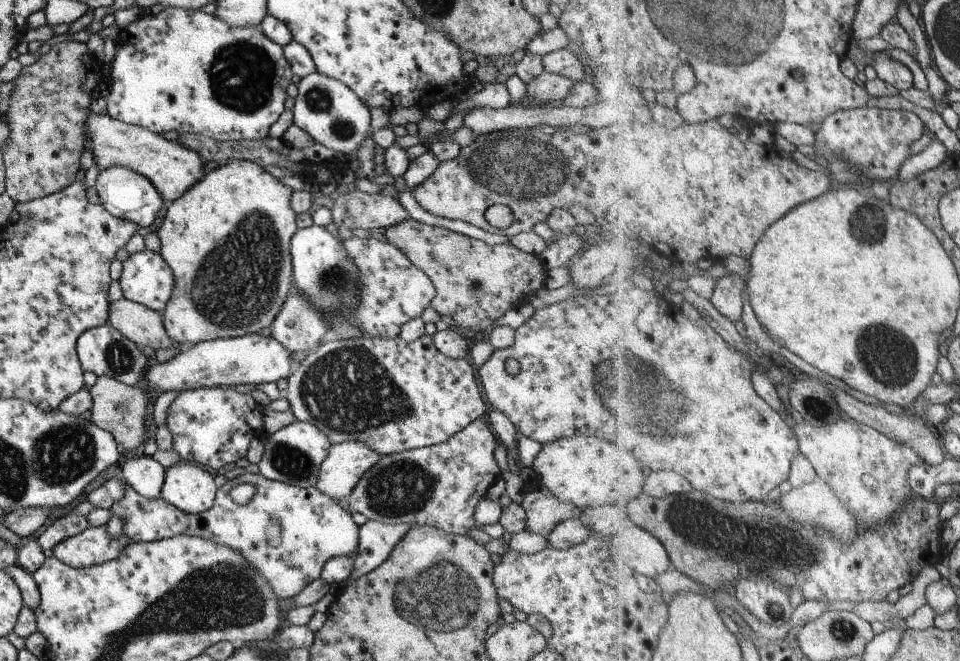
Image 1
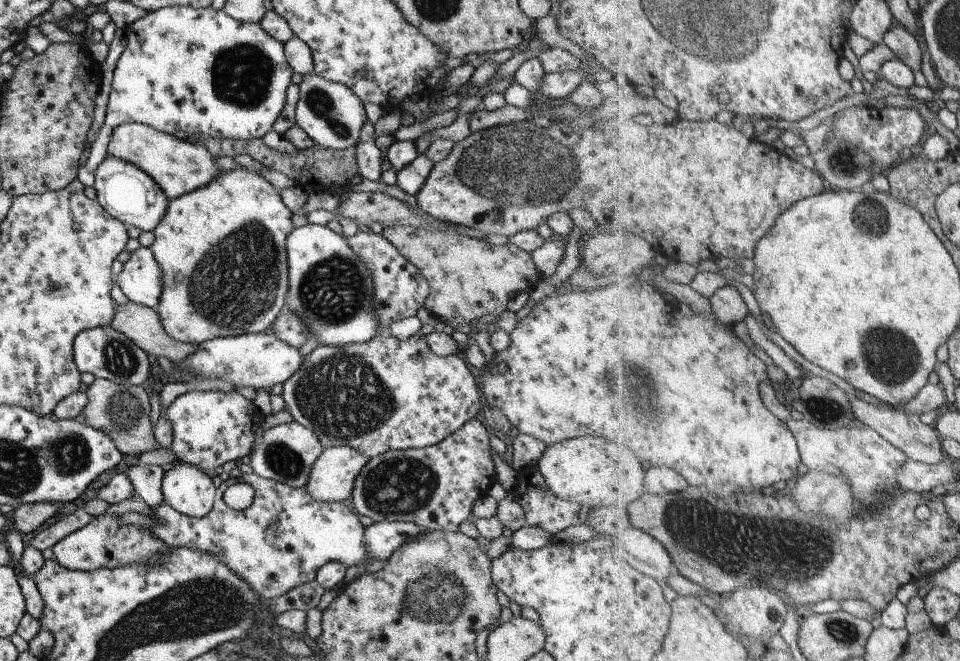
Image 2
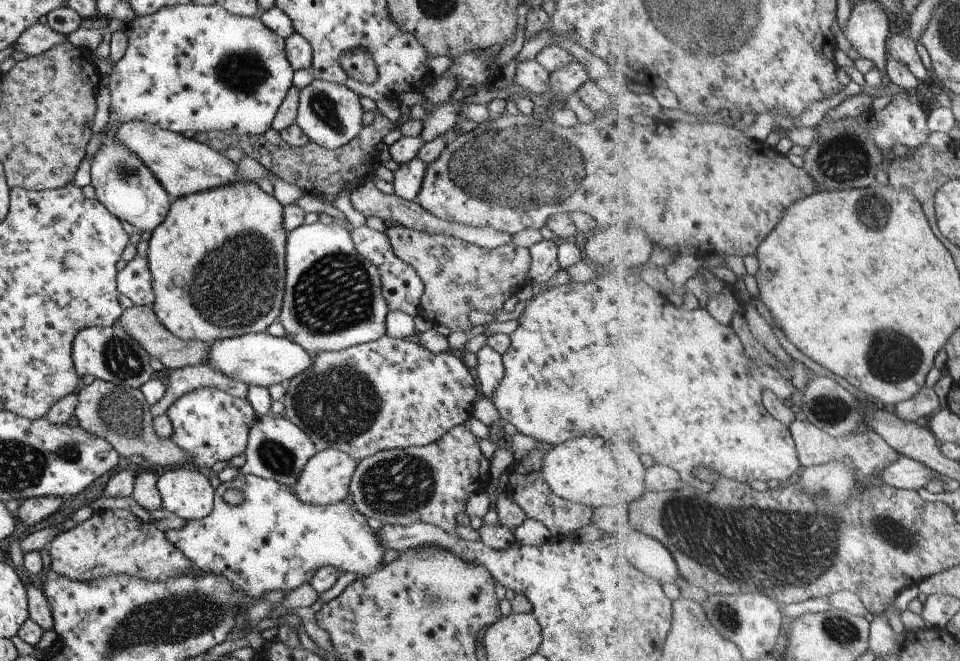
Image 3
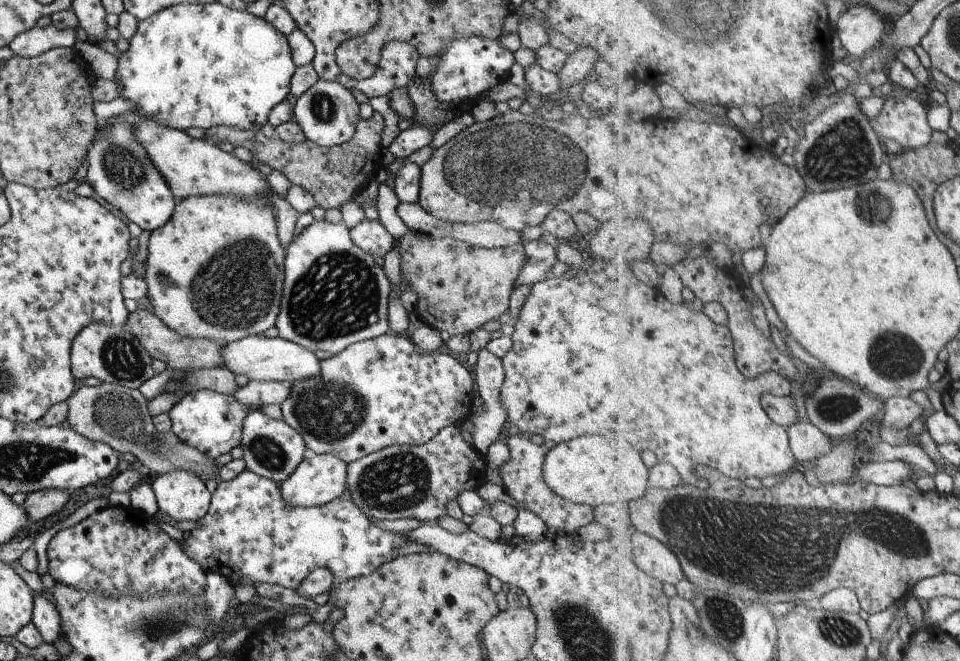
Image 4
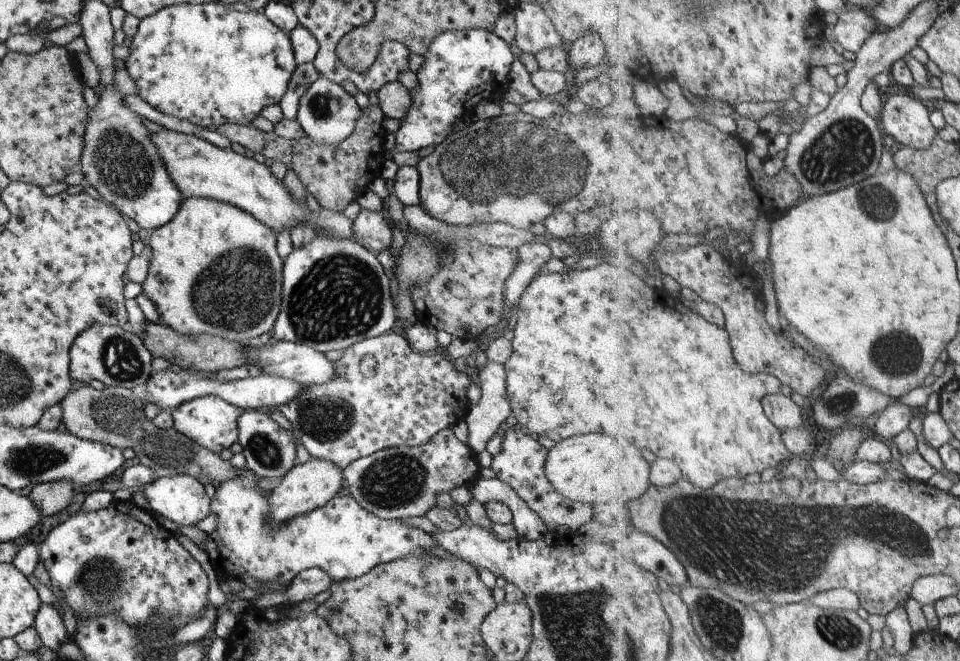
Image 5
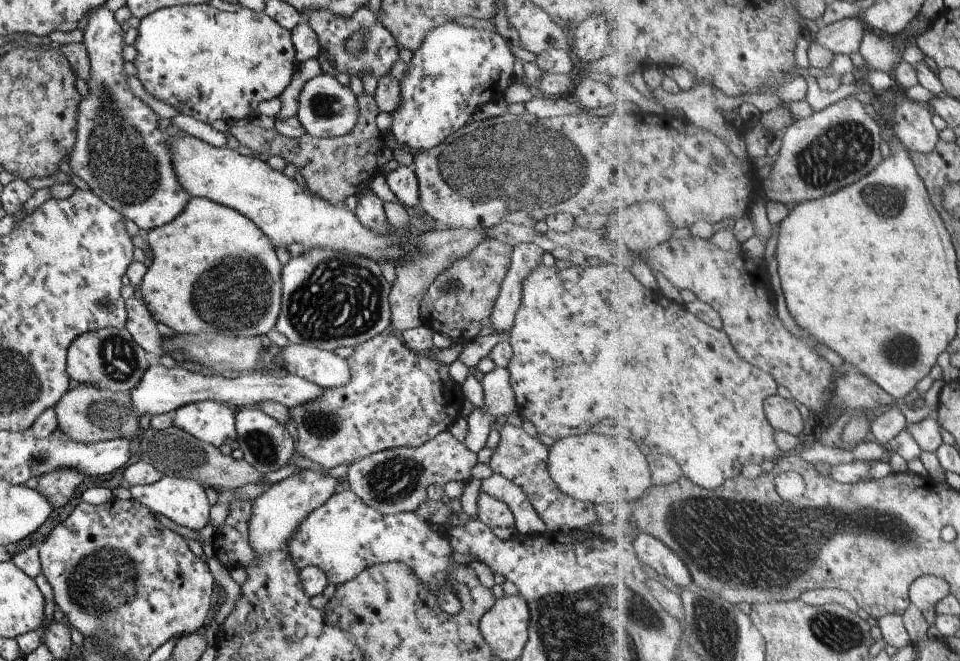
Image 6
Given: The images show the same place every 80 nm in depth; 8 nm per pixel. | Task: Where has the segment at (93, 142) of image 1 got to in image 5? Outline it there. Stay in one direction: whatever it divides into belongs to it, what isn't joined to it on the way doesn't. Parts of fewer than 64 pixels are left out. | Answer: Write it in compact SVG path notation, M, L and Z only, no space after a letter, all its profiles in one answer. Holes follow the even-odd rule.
M165 127L158 132L150 132L150 143L156 148L164 169L182 199L205 197L232 204L268 226L274 235L281 228L289 229L297 222L307 222L306 235L309 232L327 231L352 240L352 222L342 212L326 209L309 213L305 203L294 202L282 182L273 178L267 163L258 162L252 155L241 156L231 149L217 148L201 137L173 132Z

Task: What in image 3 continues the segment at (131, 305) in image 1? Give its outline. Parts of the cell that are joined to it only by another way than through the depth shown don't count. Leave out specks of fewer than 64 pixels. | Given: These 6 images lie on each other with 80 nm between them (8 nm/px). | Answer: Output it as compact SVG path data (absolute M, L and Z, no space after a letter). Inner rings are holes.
M133 305L124 309L115 324L119 325L129 338L137 342L148 356L157 358L167 369L206 364L209 344L201 341L182 341L173 336L158 322L158 318L149 305Z

